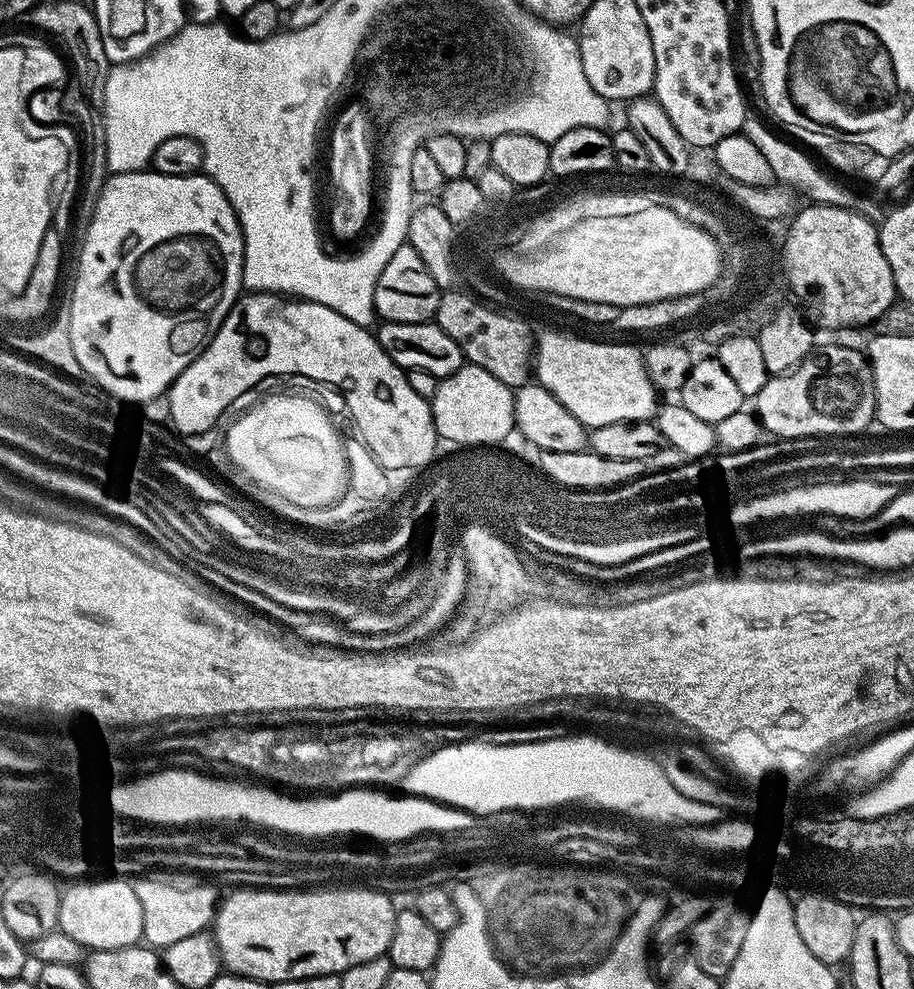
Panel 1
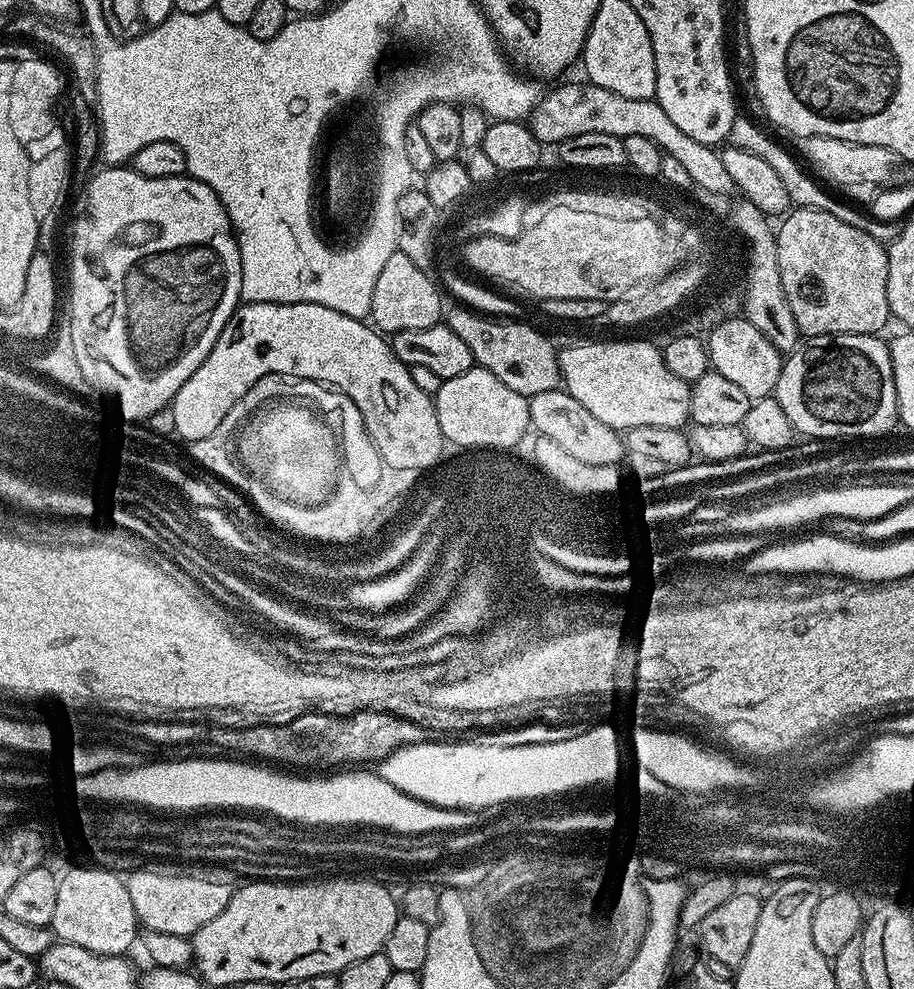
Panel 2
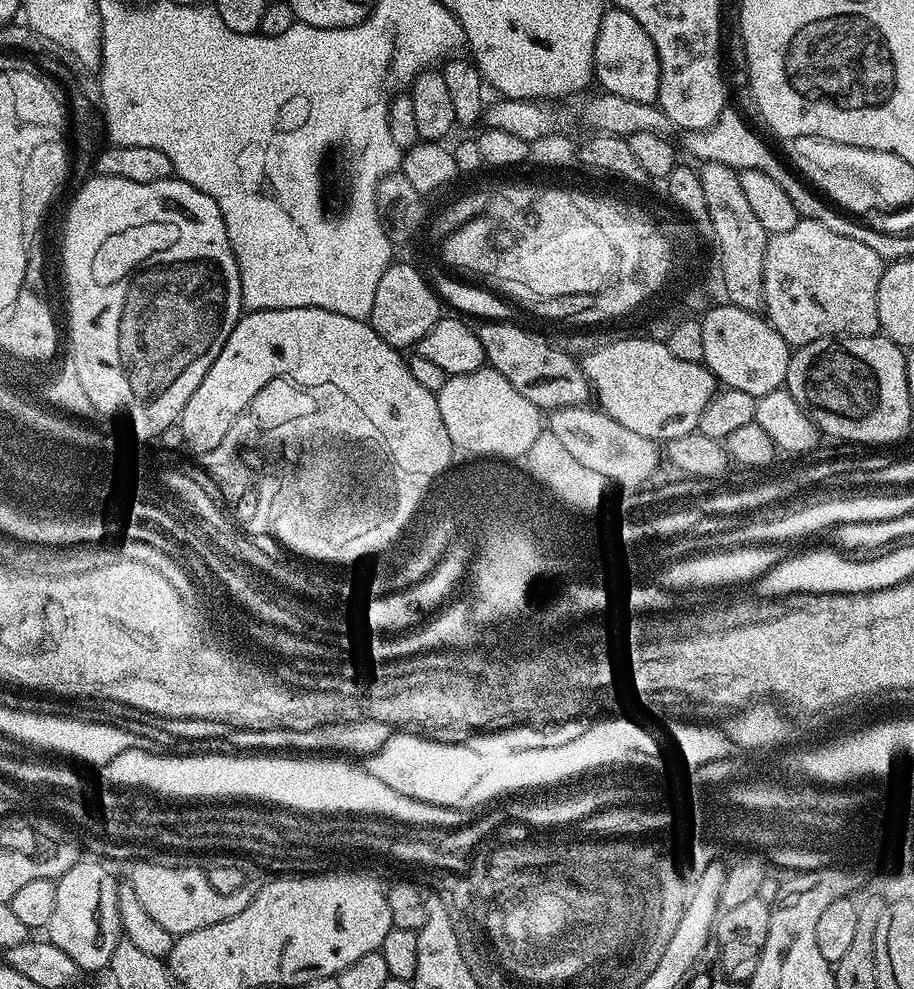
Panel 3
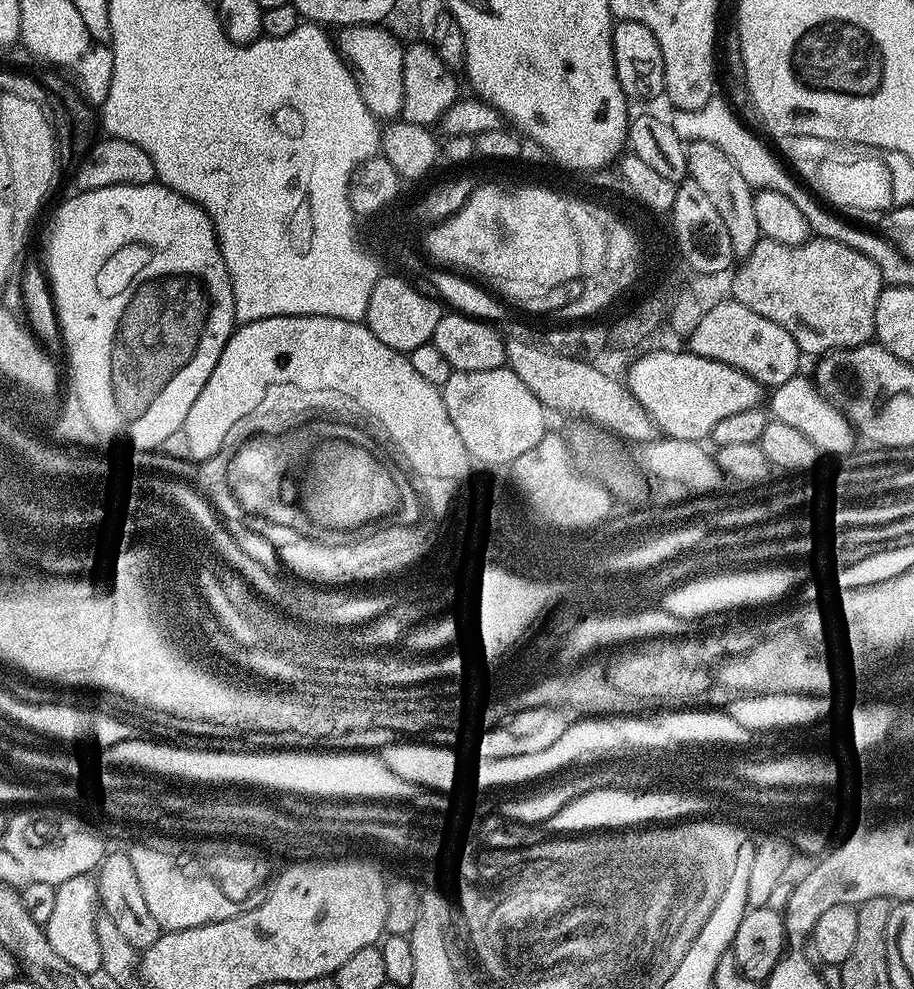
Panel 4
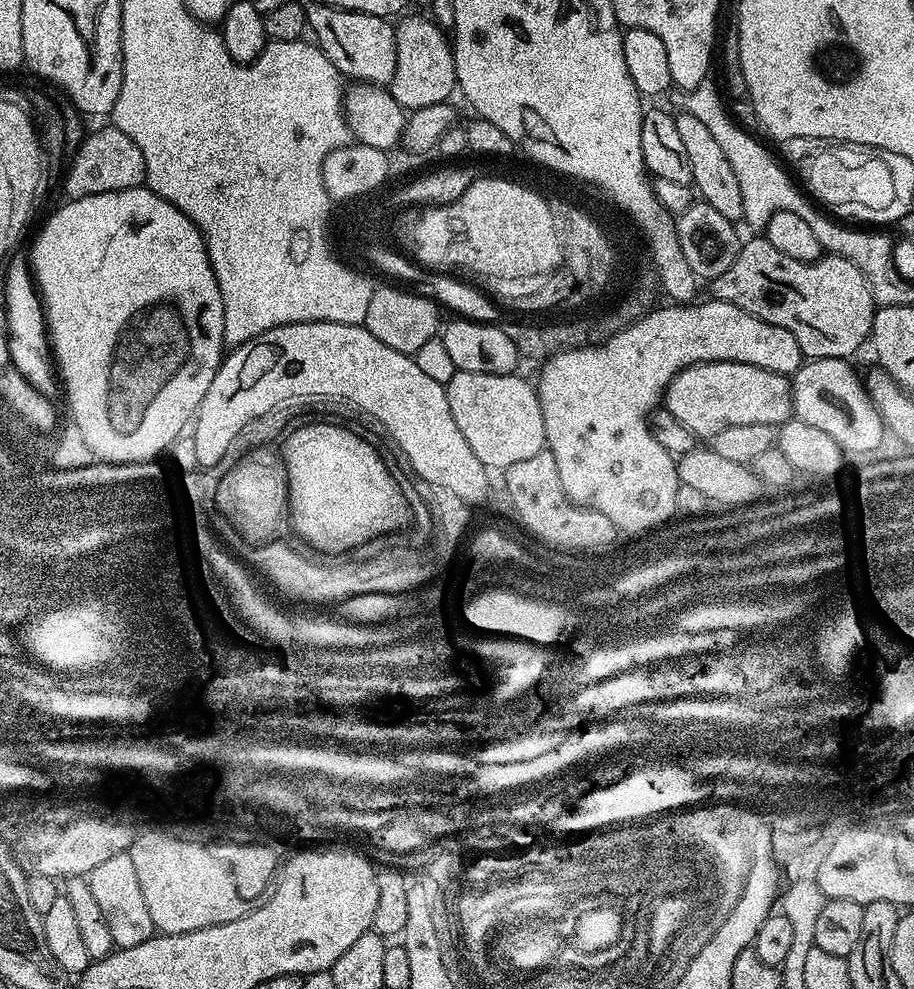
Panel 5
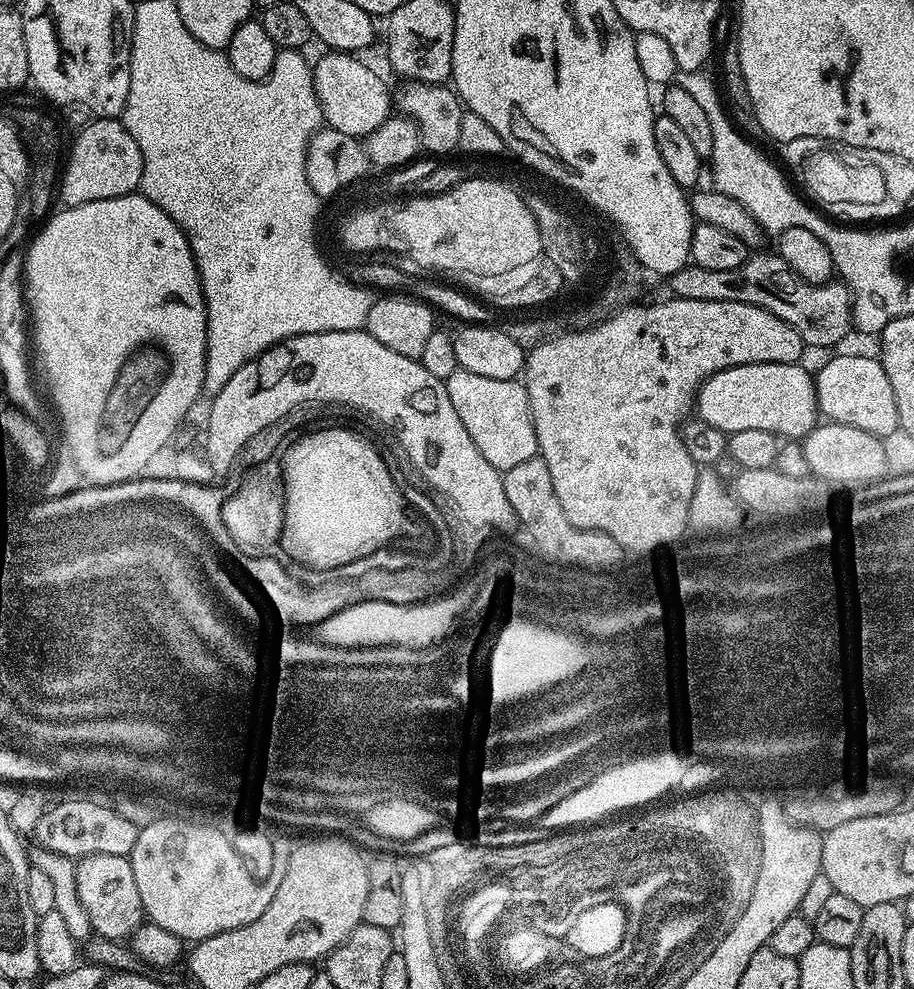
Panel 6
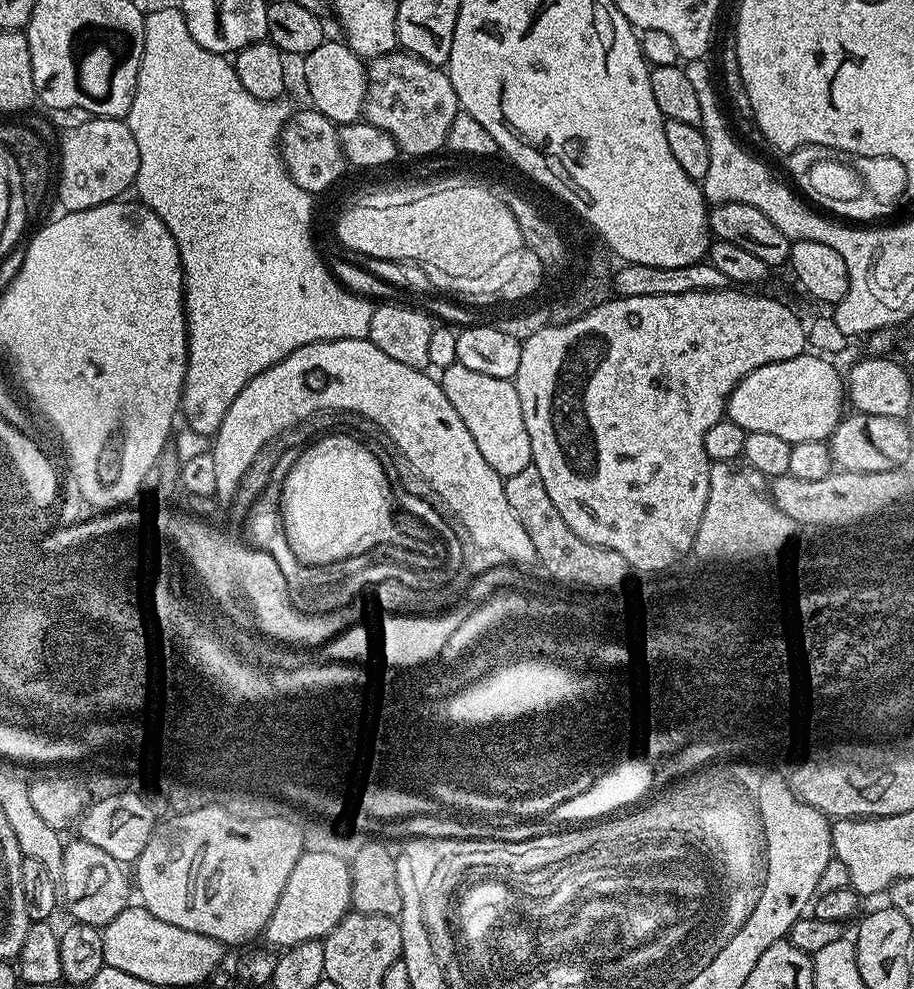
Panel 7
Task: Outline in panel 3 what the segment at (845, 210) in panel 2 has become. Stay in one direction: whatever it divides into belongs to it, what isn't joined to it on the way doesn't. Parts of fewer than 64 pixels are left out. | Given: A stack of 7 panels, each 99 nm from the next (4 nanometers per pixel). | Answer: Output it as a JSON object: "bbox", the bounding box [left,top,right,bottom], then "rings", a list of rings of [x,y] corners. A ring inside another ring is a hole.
{"bbox":[683,110,896,262],"rings":[[[725,110],[718,118],[718,122],[714,122],[714,126],[694,130],[693,132],[685,131],[683,137],[687,150],[697,159],[696,161],[722,162],[726,166],[737,170],[746,168],[762,170],[762,174],[770,174],[770,178],[774,178],[774,182],[778,182],[778,186],[782,186],[782,190],[786,190],[786,194],[790,194],[790,202],[794,202],[794,206],[800,211],[803,219],[817,220],[822,222],[822,226],[830,226],[830,230],[834,230],[834,234],[846,234],[846,238],[854,238],[857,242],[863,242],[866,246],[870,246],[870,250],[874,250],[874,254],[878,254],[886,262],[896,260],[896,240],[888,240],[891,232],[879,232],[877,228],[869,228],[861,223],[859,219],[837,211],[827,199],[817,195],[803,179],[793,175],[786,167],[785,161],[779,155],[776,157],[768,149],[767,142],[738,113]]]}

